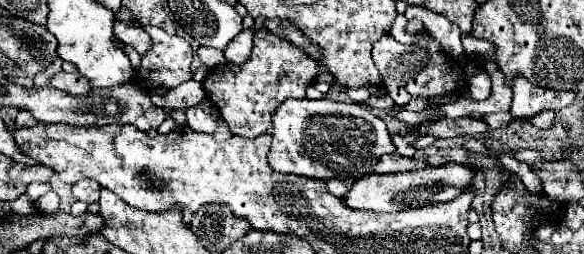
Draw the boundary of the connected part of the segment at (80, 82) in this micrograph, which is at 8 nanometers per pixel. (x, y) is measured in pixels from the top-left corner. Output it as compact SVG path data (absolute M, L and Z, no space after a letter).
M59 72L49 80L49 86L63 90L63 92L69 92L69 94L75 94L75 96L83 96L83 94L87 94L87 90L91 90L89 82L77 72L73 72L73 74Z

